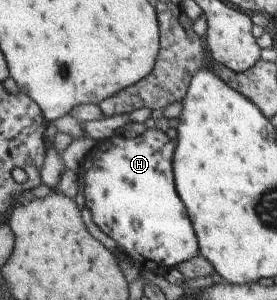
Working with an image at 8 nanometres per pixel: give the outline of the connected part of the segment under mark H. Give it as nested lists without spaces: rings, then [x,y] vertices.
[[[154,127],[134,138],[125,137],[120,132],[98,142],[78,172],[85,183],[85,205],[96,226],[113,239],[141,271],[150,274],[163,274],[168,269],[177,268],[197,257],[201,251],[194,222],[176,187],[174,155],[177,147],[175,140]]]

